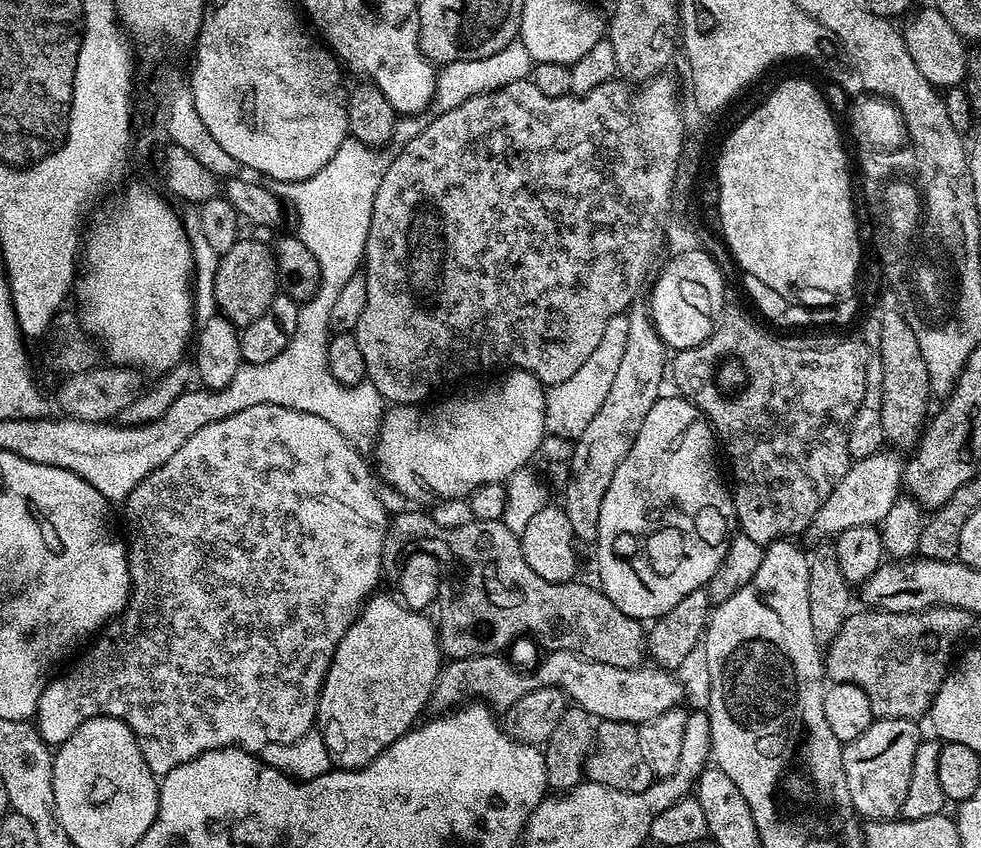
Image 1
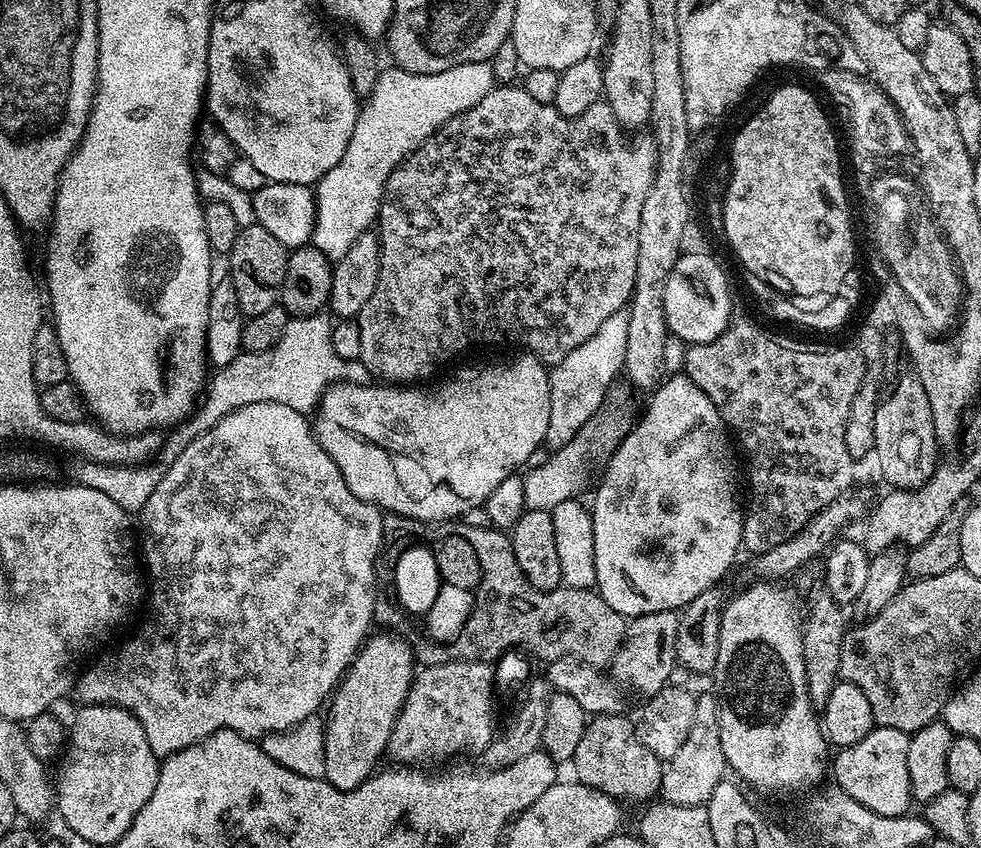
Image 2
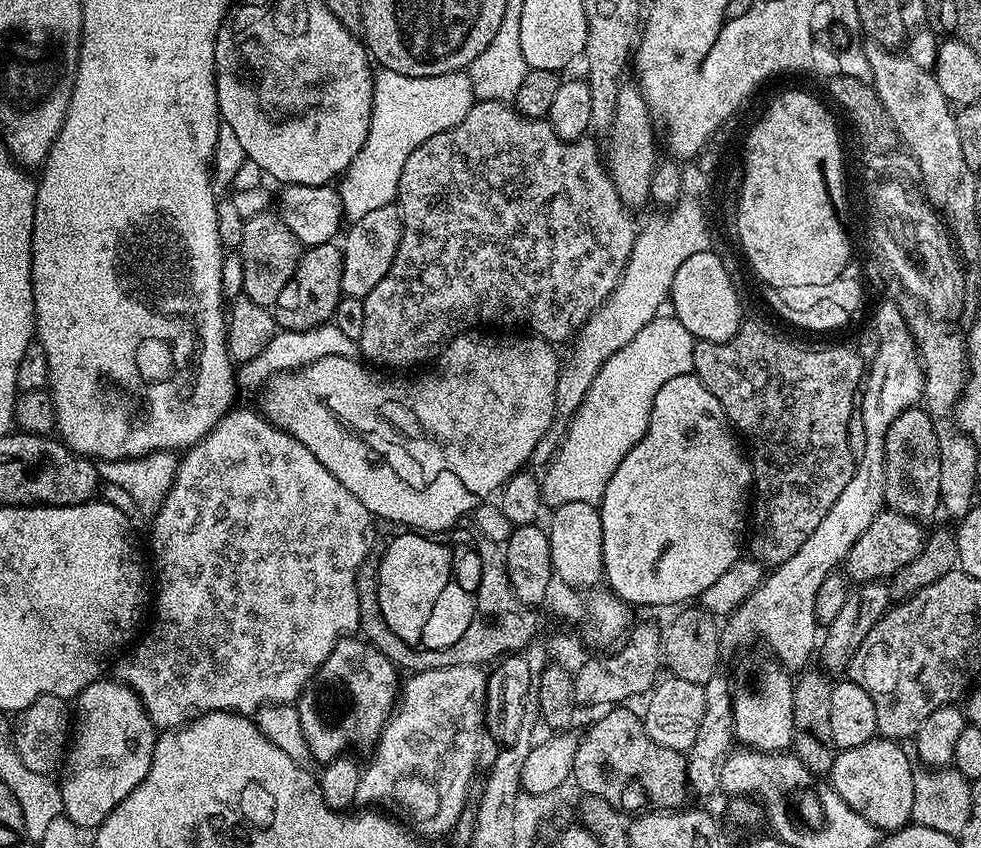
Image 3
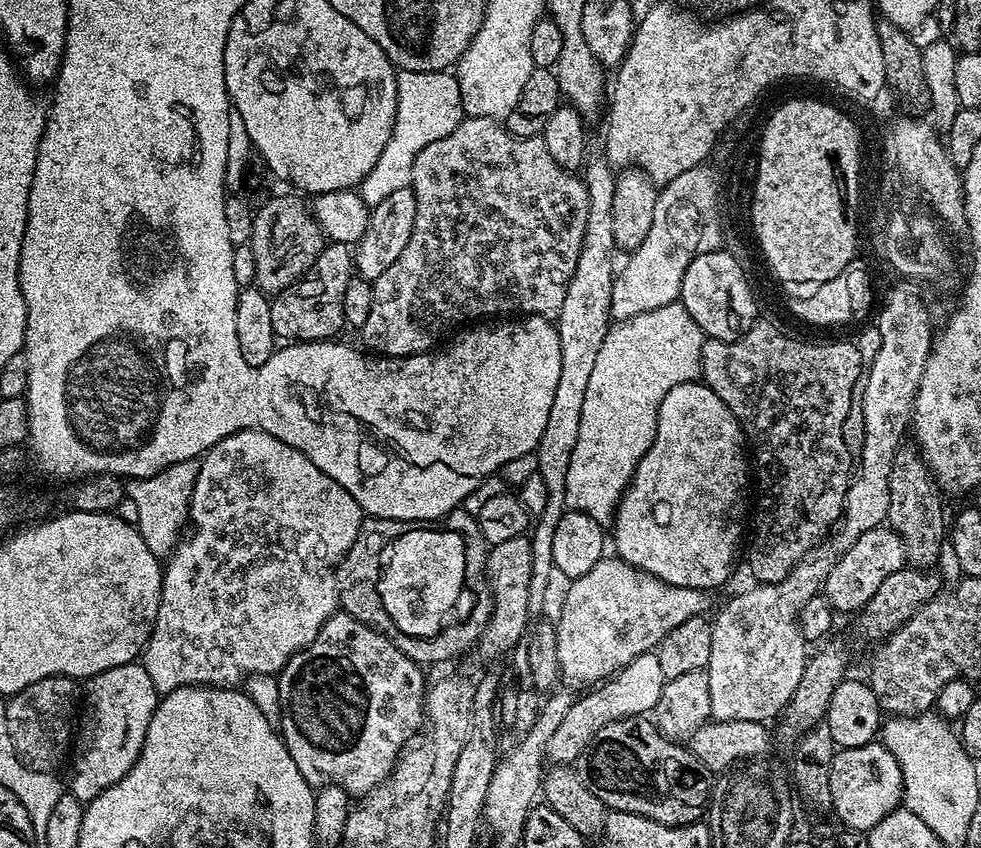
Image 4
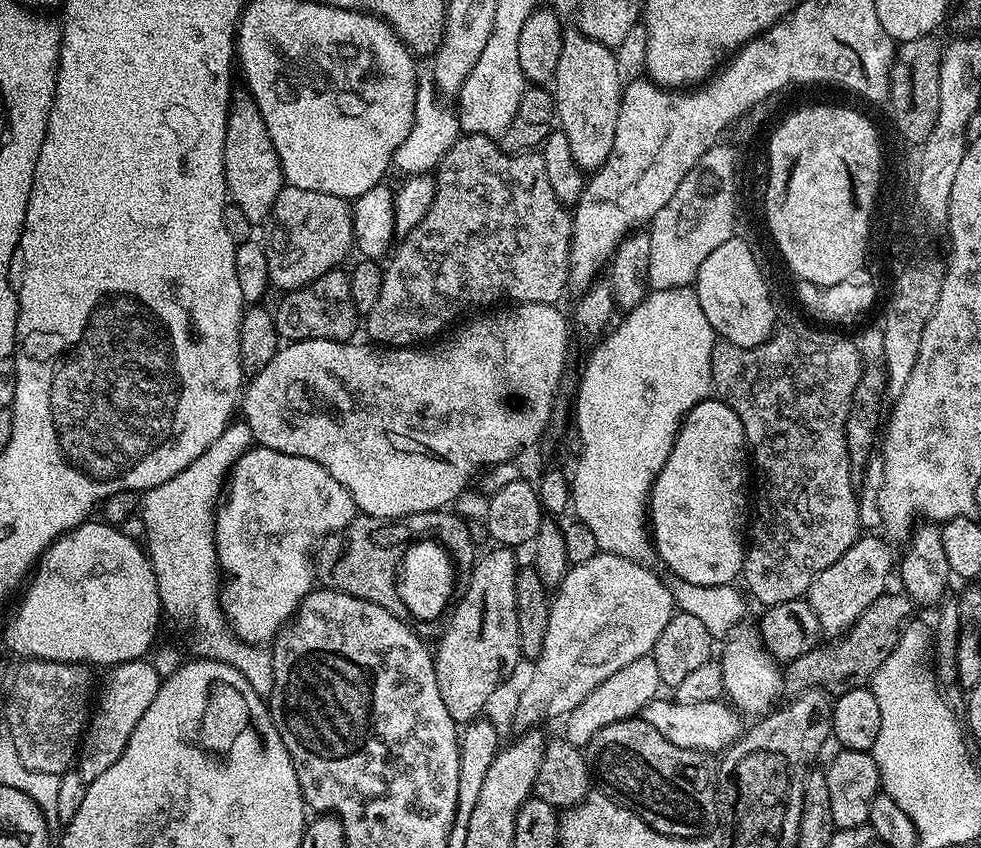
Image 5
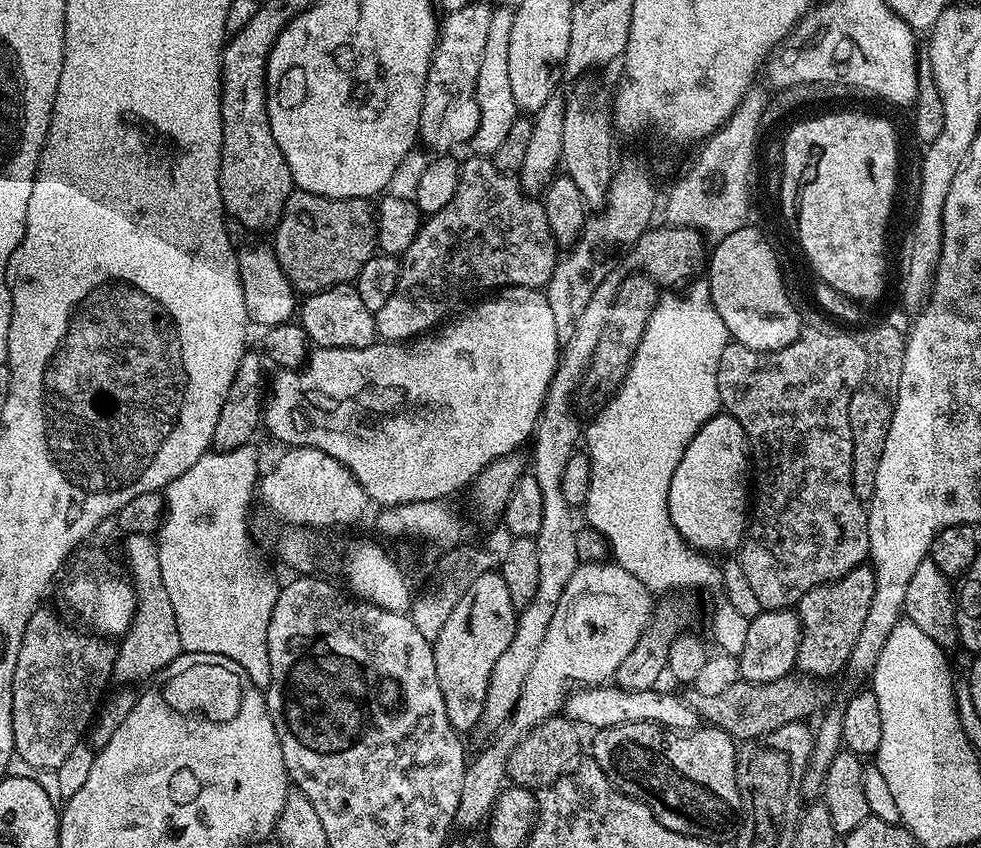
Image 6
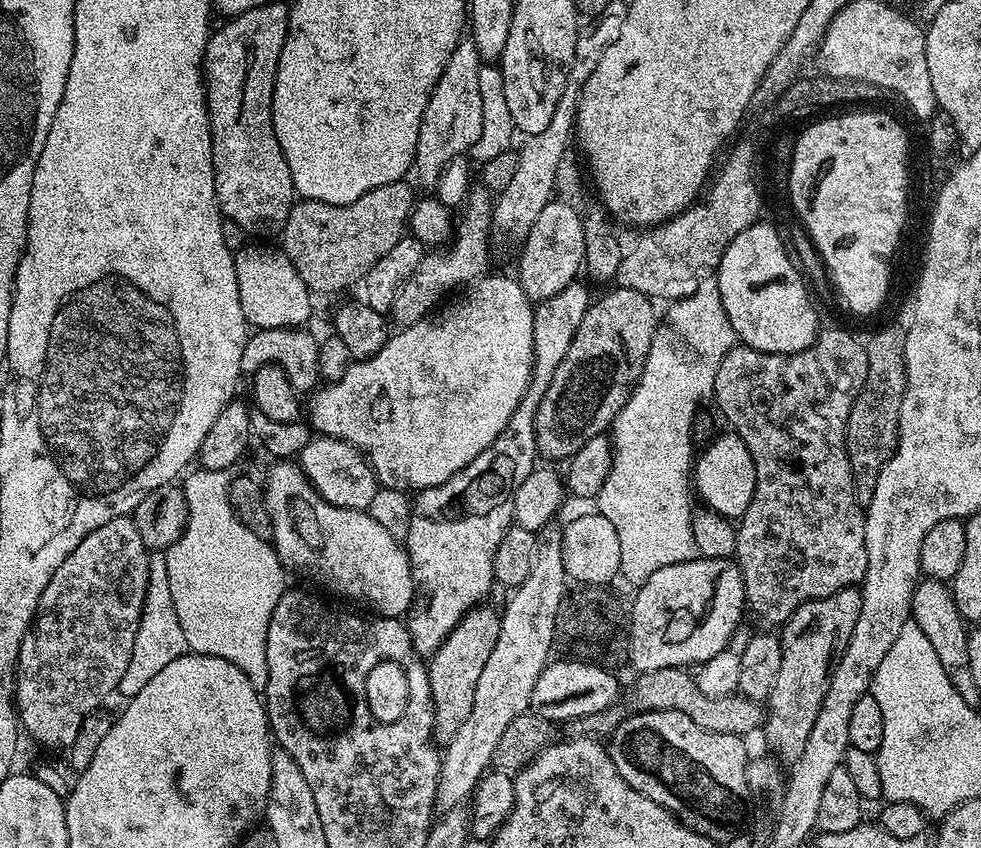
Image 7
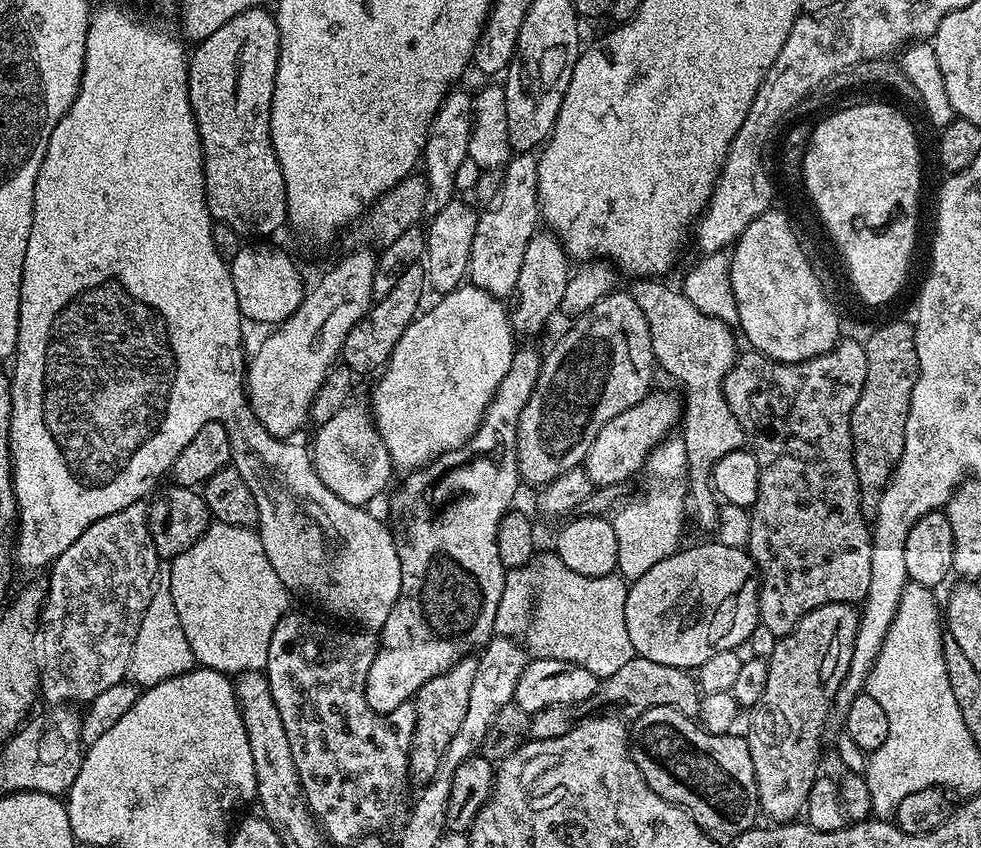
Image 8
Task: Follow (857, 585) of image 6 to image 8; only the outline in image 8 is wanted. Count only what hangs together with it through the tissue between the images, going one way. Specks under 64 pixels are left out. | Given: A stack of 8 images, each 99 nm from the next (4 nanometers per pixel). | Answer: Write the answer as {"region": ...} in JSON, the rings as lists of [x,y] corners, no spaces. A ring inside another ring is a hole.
{"region":[[[827,604],[826,606],[818,606],[814,610],[810,610],[810,614],[806,614],[801,618],[801,620],[798,622],[798,626],[791,632],[790,634],[786,634],[785,636],[779,637],[777,639],[776,645],[774,646],[774,652],[770,654],[770,656],[767,658],[768,662],[768,674],[766,676],[766,694],[762,694],[762,698],[758,698],[758,702],[754,707],[751,708],[750,710],[750,715],[752,716],[748,720],[748,732],[746,731],[746,739],[748,742],[748,745],[750,746],[750,758],[754,762],[754,774],[756,775],[756,781],[758,782],[758,794],[760,795],[760,810],[761,813],[766,817],[767,815],[769,816],[770,819],[769,821],[775,822],[776,824],[787,824],[789,822],[795,821],[797,819],[796,816],[805,811],[808,807],[808,795],[810,794],[810,790],[812,789],[812,784],[815,782],[816,777],[818,775],[818,769],[816,767],[819,766],[820,764],[820,743],[823,742],[824,740],[824,727],[827,726],[828,724],[828,715],[833,715],[834,712],[834,705],[836,702],[836,695],[838,694],[838,690],[842,686],[842,682],[846,678],[846,674],[850,670],[850,658],[854,654],[854,638],[858,634],[858,626],[860,625],[860,612],[857,611],[855,607],[851,604]]]}

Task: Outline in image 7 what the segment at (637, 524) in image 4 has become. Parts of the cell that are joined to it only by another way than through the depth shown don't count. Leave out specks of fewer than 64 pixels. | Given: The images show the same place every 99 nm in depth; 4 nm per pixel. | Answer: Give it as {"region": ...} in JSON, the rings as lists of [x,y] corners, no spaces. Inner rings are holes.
{"region":[[[725,431],[725,436],[717,440],[709,439],[704,453],[694,460],[694,492],[700,495],[699,502],[705,509],[712,509],[727,518],[739,518],[750,506],[750,498],[754,498],[756,471],[754,458],[750,458],[750,450],[746,450],[746,442],[735,432]]]}

